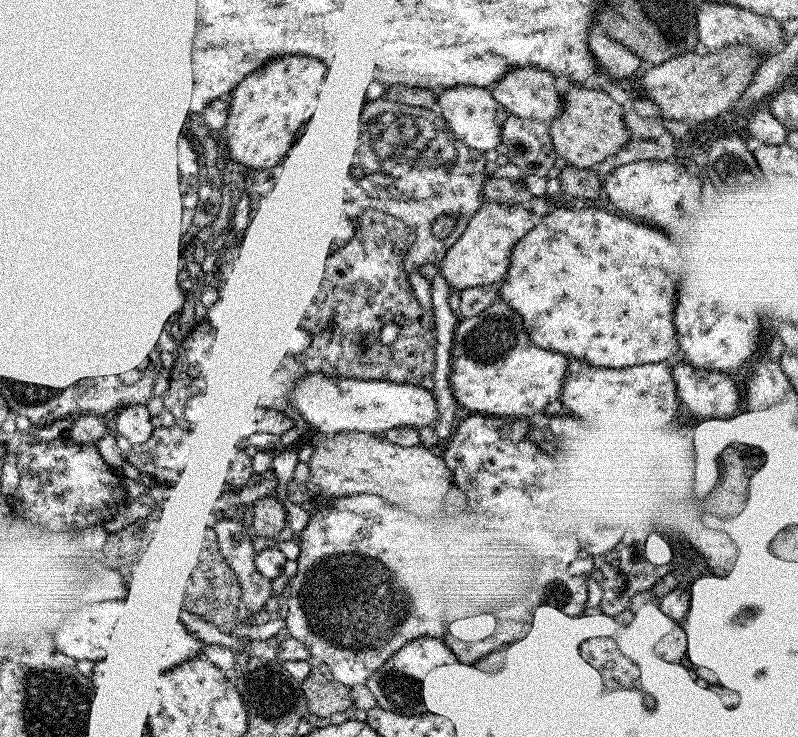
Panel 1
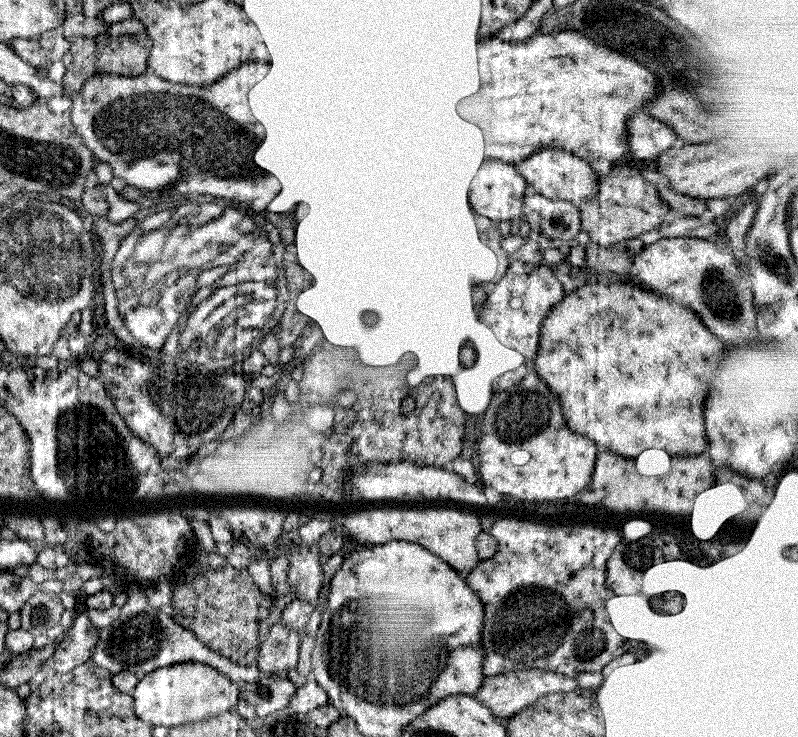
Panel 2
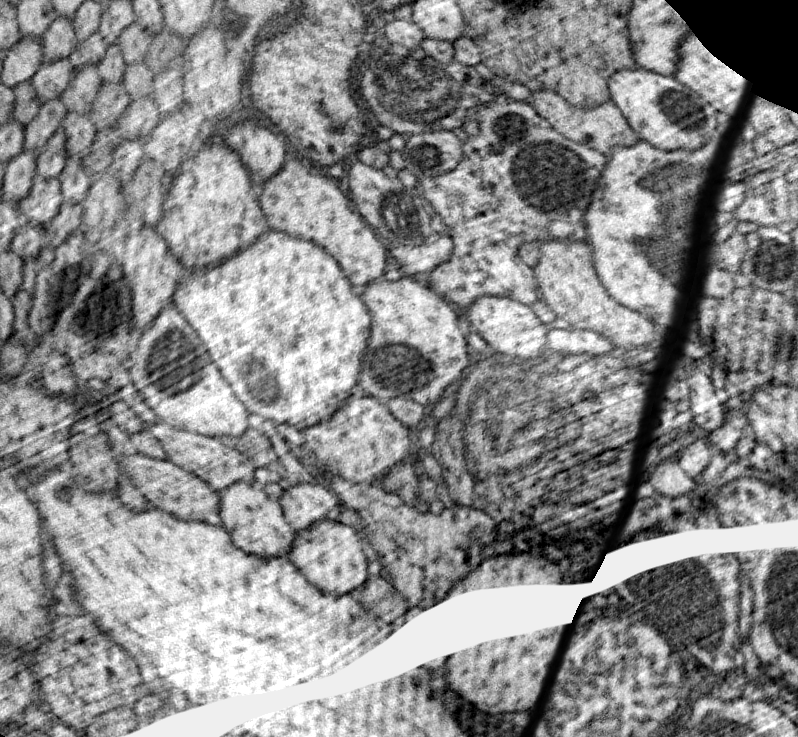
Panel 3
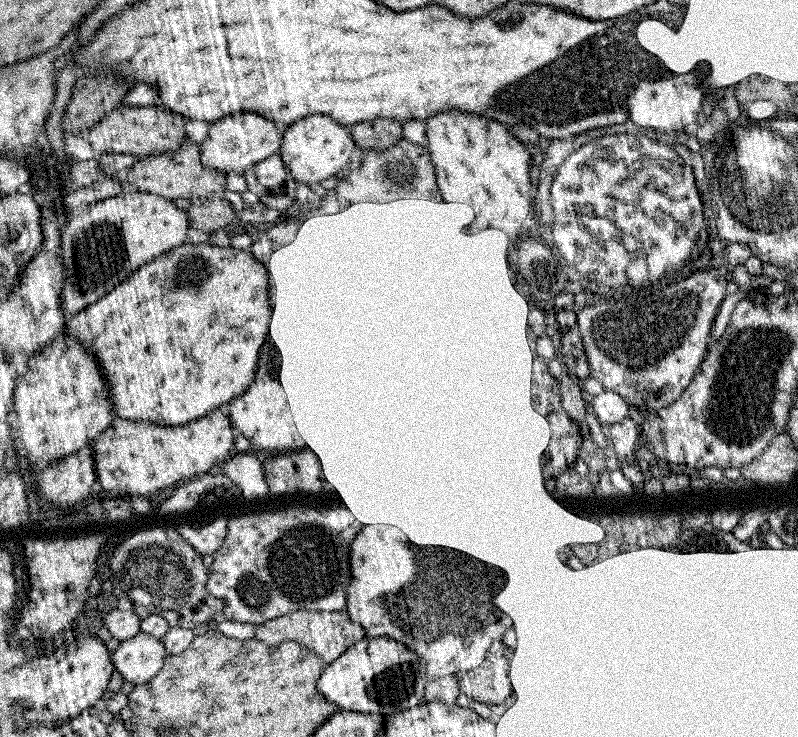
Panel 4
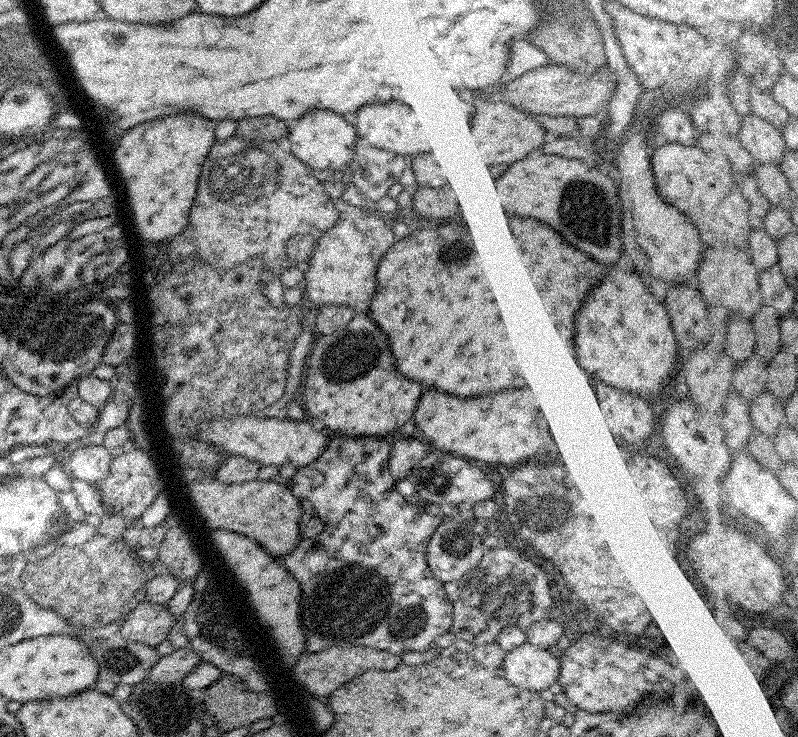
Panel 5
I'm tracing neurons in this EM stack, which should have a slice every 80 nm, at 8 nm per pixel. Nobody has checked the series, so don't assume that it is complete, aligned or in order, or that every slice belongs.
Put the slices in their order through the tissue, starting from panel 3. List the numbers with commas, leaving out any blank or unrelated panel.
3, 4, 5, 2, 1

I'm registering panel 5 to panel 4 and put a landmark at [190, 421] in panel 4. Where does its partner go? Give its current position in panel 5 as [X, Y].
[462, 401]

